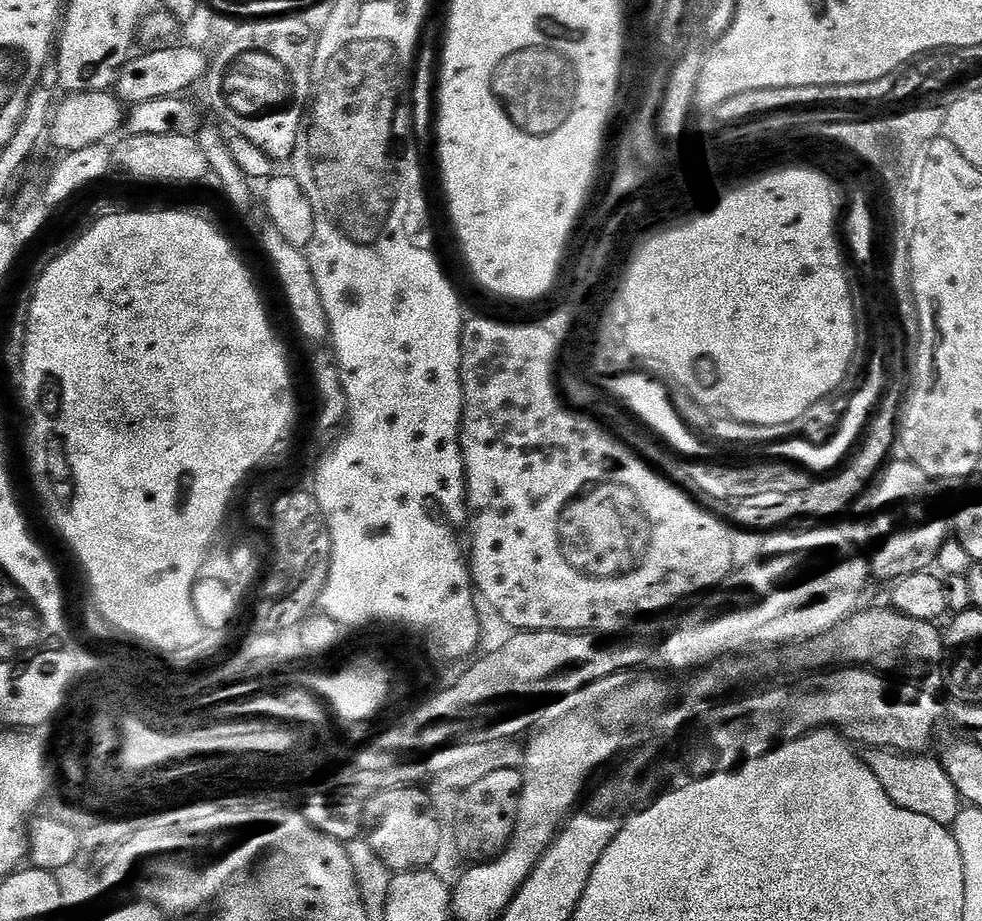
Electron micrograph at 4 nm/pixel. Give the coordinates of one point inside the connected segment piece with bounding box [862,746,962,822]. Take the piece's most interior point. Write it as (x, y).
(916, 781)

